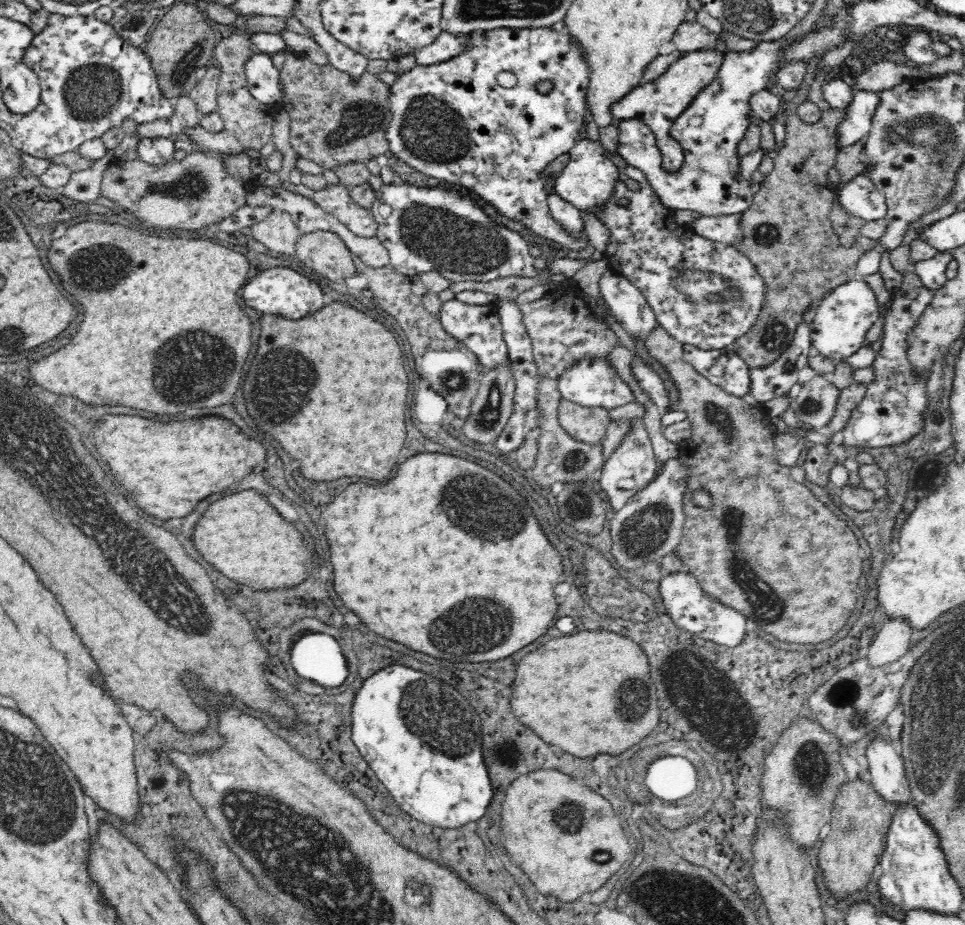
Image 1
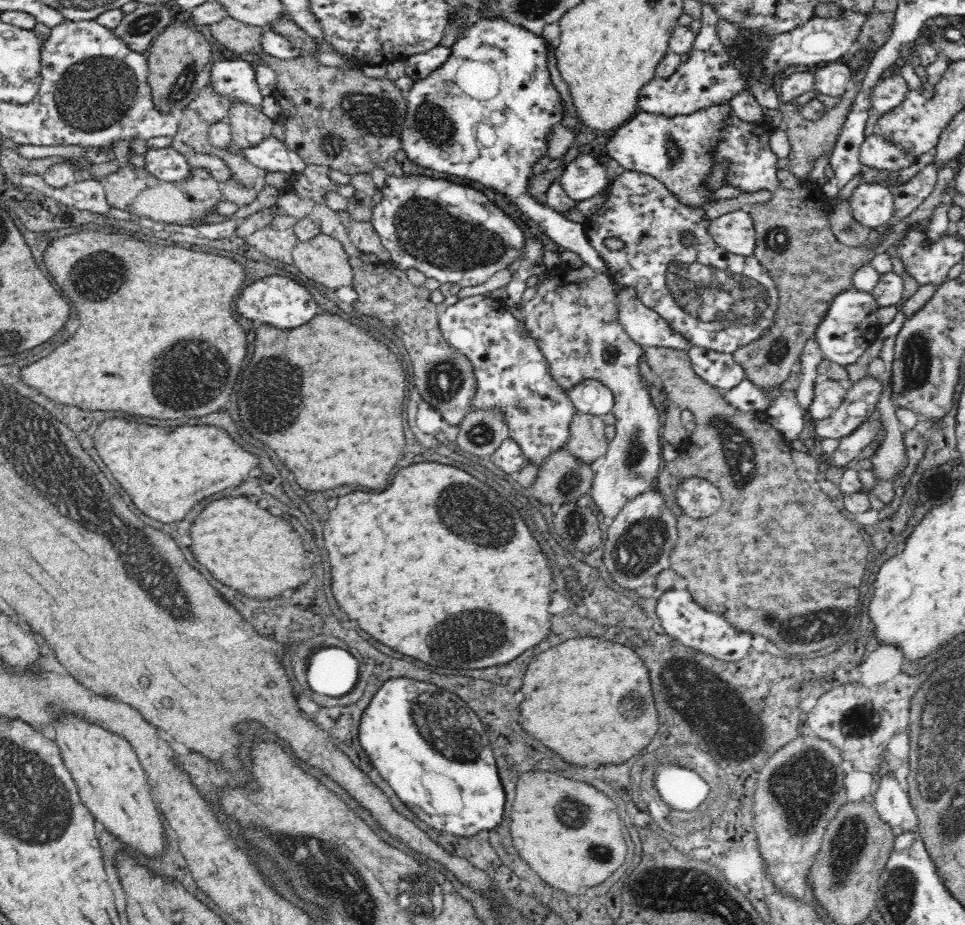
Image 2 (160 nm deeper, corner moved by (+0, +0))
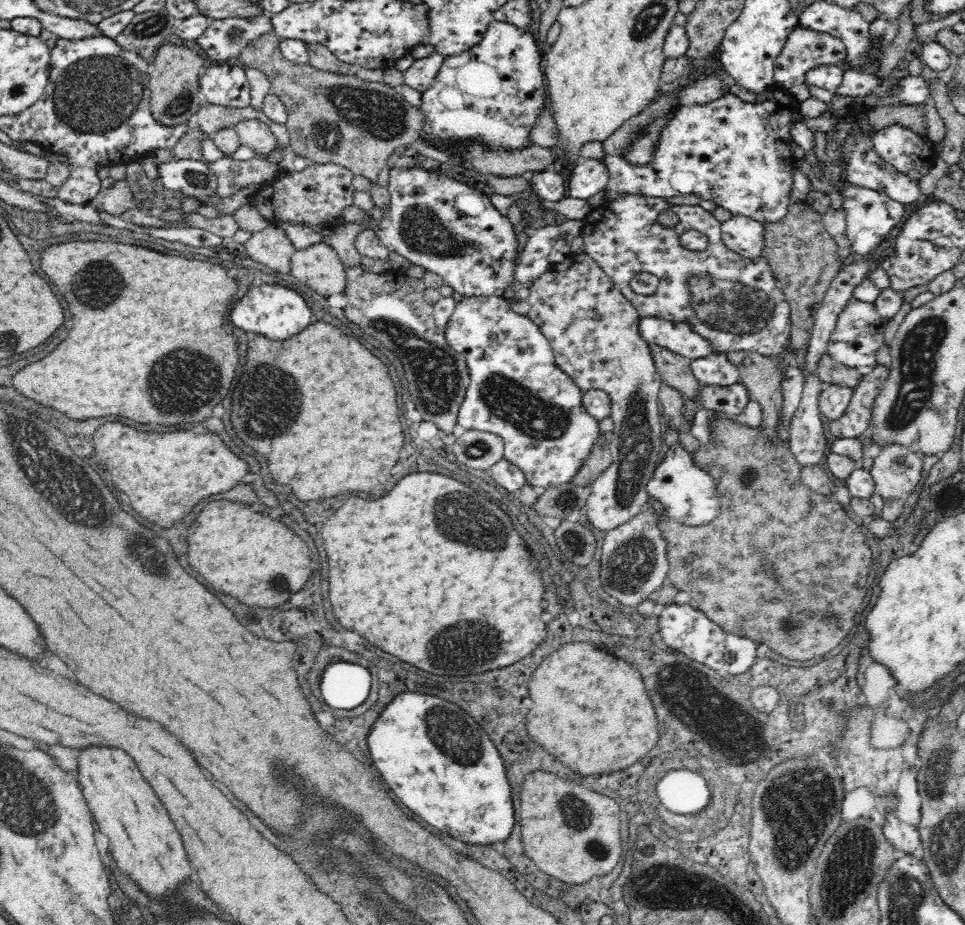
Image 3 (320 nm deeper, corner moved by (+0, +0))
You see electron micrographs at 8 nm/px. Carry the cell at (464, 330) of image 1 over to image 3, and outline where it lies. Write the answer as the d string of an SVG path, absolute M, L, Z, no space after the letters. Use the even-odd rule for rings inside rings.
M464 297L456 303L444 329L448 344L465 358L470 375L457 424L465 431L476 430L500 436L504 441L503 458L520 468L526 484L544 492L574 480L604 431L599 420L585 409L584 391L556 364L549 340L530 317L512 311L510 306L511 302L503 297Z

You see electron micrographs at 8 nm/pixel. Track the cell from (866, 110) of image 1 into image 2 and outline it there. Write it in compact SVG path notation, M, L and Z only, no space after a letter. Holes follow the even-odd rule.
M893 71L893 74L880 81L871 92L871 107L875 115L881 115L900 106L906 95L910 92L908 83L900 75Z

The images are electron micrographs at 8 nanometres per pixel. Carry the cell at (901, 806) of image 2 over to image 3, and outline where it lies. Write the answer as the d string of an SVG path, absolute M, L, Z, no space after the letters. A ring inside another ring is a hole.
M890 813L886 817L883 833L898 855L913 855L921 844L919 831L900 822L895 814Z

